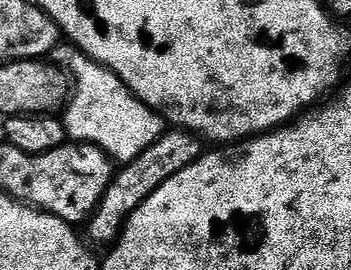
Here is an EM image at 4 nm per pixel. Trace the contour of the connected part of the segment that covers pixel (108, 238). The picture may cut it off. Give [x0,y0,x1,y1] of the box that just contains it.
[87,130,202,246]

